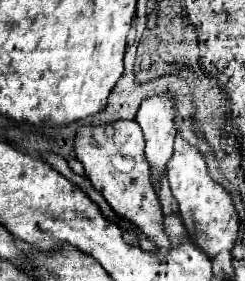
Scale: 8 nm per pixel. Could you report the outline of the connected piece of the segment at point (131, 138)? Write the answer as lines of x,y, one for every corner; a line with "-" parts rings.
118,120
104,126
82,126
74,136
74,152
82,162
92,186
106,198
112,210
130,220
140,232
152,240
158,252
172,250
172,240
164,228
164,212
158,202
154,184
150,184
150,168
146,168
146,156
142,156
142,130
134,120

